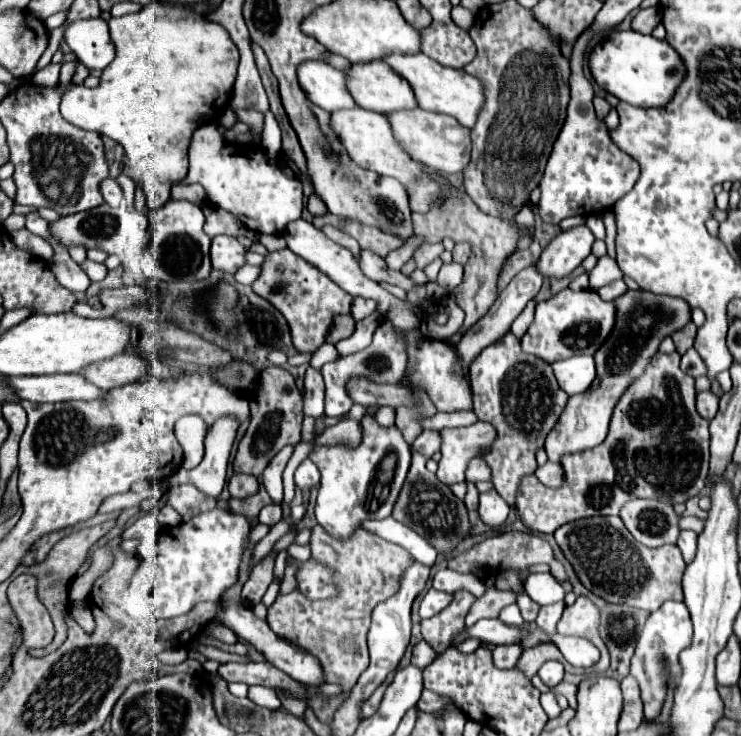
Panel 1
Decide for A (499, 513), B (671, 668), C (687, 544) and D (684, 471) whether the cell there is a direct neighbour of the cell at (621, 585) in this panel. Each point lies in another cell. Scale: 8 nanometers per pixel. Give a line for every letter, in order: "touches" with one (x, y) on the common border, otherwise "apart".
A: apart
B: touches (665, 602)
C: touches (681, 554)
D: touches (585, 518)

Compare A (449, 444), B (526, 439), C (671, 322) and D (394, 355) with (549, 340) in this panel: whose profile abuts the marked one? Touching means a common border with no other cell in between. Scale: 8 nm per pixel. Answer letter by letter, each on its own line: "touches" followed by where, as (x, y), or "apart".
A: apart
B: touches (532, 354)
C: touches (611, 328)
D: apart

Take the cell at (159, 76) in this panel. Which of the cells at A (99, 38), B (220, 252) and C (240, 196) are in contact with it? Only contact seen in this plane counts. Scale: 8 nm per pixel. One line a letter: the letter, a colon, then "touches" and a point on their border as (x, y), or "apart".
A: touches (112, 44)
B: apart
C: touches (189, 146)

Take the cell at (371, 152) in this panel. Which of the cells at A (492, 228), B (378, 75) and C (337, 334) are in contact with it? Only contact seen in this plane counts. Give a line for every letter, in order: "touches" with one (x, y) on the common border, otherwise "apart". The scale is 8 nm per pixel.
A: touches (422, 212)
B: touches (371, 110)
C: apart

